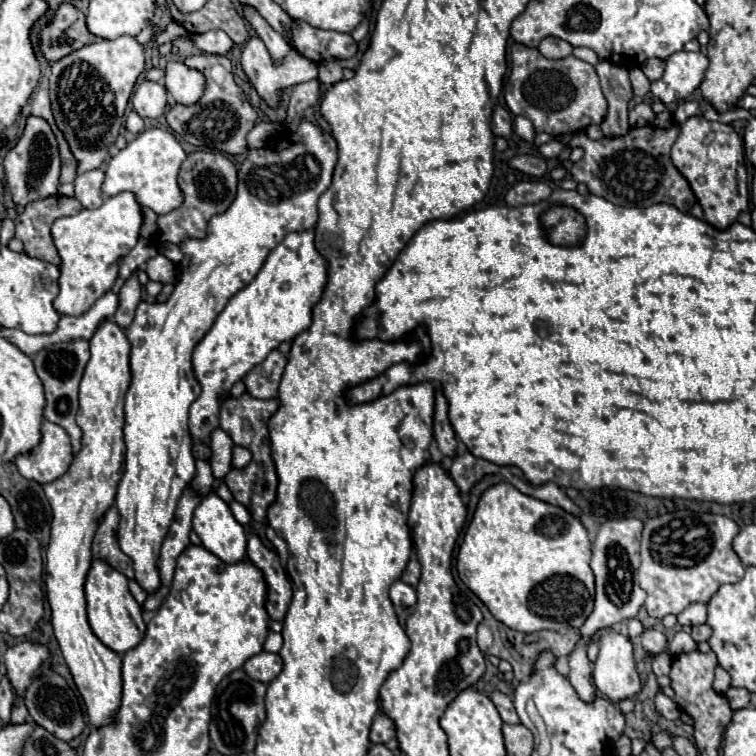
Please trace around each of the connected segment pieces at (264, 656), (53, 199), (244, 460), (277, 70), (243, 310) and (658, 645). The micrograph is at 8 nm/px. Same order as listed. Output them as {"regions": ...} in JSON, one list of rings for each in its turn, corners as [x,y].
{"regions":[[[[259,652],[253,658],[249,658],[243,666],[243,670],[247,672],[247,676],[251,676],[253,680],[259,680],[263,684],[269,684],[283,668],[283,660],[279,654],[271,654],[271,652]]],[[[49,196],[27,204],[23,214],[15,218],[15,236],[25,244],[25,254],[59,266],[61,260],[51,238],[51,226],[57,218],[73,216],[79,210],[81,204],[67,196]]],[[[233,446],[231,466],[233,466],[233,468],[245,468],[249,462],[251,462],[251,452],[247,452],[247,448],[239,448],[239,446]]],[[[251,38],[251,40],[245,42],[243,54],[241,54],[241,66],[243,66],[243,72],[247,74],[251,86],[257,90],[257,94],[259,94],[271,108],[277,108],[277,106],[279,106],[279,102],[281,102],[281,92],[283,92],[285,88],[291,88],[291,86],[295,86],[295,84],[301,84],[301,82],[307,82],[307,80],[317,78],[317,68],[319,68],[317,62],[307,60],[307,58],[295,50],[292,50],[288,54],[288,60],[283,60],[281,64],[275,64],[275,62],[271,60],[271,54],[267,52],[263,40],[259,40],[259,38]]],[[[313,230],[291,232],[267,256],[255,280],[239,290],[217,316],[211,330],[193,350],[193,374],[201,384],[199,398],[189,408],[189,432],[193,438],[193,458],[211,458],[211,432],[219,426],[219,406],[223,394],[281,342],[293,340],[311,324],[311,308],[319,302],[327,284],[327,262],[315,250]]],[[[649,628],[649,630],[645,630],[645,632],[641,634],[641,644],[643,644],[643,648],[645,648],[647,652],[659,654],[659,652],[663,652],[663,648],[665,648],[665,644],[667,644],[667,638],[665,638],[663,632]]]]}

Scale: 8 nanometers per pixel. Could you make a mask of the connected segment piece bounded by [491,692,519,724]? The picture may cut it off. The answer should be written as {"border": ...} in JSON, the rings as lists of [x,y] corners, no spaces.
{"border":[[[493,692],[491,694],[491,700],[497,706],[503,722],[507,722],[507,724],[519,724],[519,716],[517,716],[515,706],[513,706],[513,700],[509,696],[505,696],[501,692]]]}

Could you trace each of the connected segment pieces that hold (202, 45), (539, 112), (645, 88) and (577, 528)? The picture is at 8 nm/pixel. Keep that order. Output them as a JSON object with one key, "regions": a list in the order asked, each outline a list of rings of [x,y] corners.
{"regions":[[[[209,32],[195,36],[195,46],[205,54],[227,54],[233,46],[233,40],[225,32]]],[[[523,44],[511,46],[511,72],[505,84],[505,104],[517,116],[525,116],[533,122],[535,132],[547,132],[551,136],[575,134],[591,124],[601,124],[607,114],[607,100],[599,86],[599,76],[595,68],[575,56],[567,56],[565,60],[549,60],[541,56],[537,48],[527,48]]],[[[633,68],[629,72],[629,78],[631,78],[631,88],[633,88],[635,96],[645,96],[649,92],[649,80],[645,78],[645,74],[639,68]]],[[[499,482],[491,488],[487,488],[479,502],[477,502],[477,508],[475,508],[475,516],[473,520],[469,522],[467,530],[465,530],[465,538],[463,538],[463,544],[459,548],[459,554],[457,554],[457,574],[461,578],[461,582],[489,608],[489,612],[501,620],[503,624],[507,624],[509,628],[513,630],[519,630],[519,632],[537,632],[537,630],[567,630],[567,628],[579,628],[585,618],[591,614],[593,610],[593,598],[595,598],[595,584],[593,584],[593,572],[589,568],[589,562],[591,562],[591,542],[589,542],[589,536],[587,536],[587,530],[585,526],[581,524],[581,520],[569,512],[565,512],[563,508],[559,506],[553,506],[553,504],[547,504],[547,502],[541,502],[537,498],[531,498],[531,496],[525,496],[521,494],[513,484],[507,484],[507,482]]]]}

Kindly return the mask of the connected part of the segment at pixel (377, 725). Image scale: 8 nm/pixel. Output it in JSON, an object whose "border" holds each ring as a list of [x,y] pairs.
{"border":[[[377,712],[373,724],[371,724],[371,732],[369,732],[369,742],[371,744],[385,744],[395,736],[395,728],[393,722],[383,714]]]}

